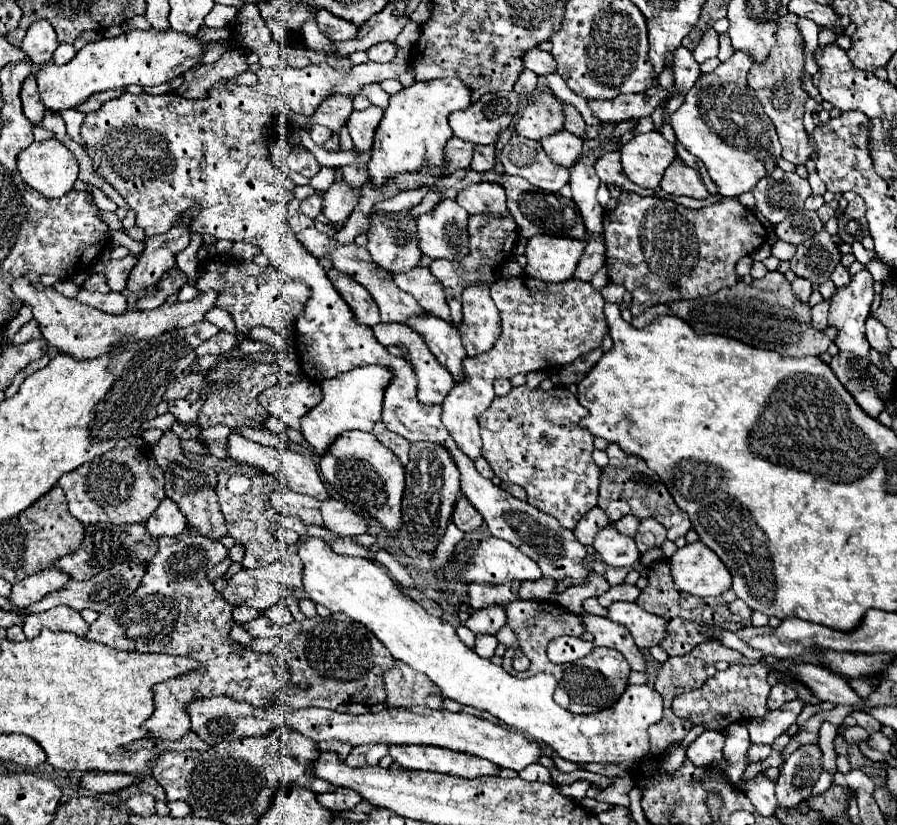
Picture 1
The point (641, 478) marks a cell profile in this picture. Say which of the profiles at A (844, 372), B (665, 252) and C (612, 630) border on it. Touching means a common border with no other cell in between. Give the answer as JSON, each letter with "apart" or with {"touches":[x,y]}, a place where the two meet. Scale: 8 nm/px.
{"A":"apart","B":"apart","C":"apart"}

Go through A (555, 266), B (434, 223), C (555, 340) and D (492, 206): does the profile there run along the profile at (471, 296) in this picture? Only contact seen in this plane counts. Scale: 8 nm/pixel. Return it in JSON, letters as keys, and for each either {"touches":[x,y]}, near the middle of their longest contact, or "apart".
{"A":"apart","B":"apart","C":{"touches":[500,325]},"D":"apart"}

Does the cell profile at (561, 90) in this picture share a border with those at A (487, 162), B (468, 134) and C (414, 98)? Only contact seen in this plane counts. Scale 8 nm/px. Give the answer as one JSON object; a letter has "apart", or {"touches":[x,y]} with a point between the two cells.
{"A":"apart","B":"apart","C":"apart"}

